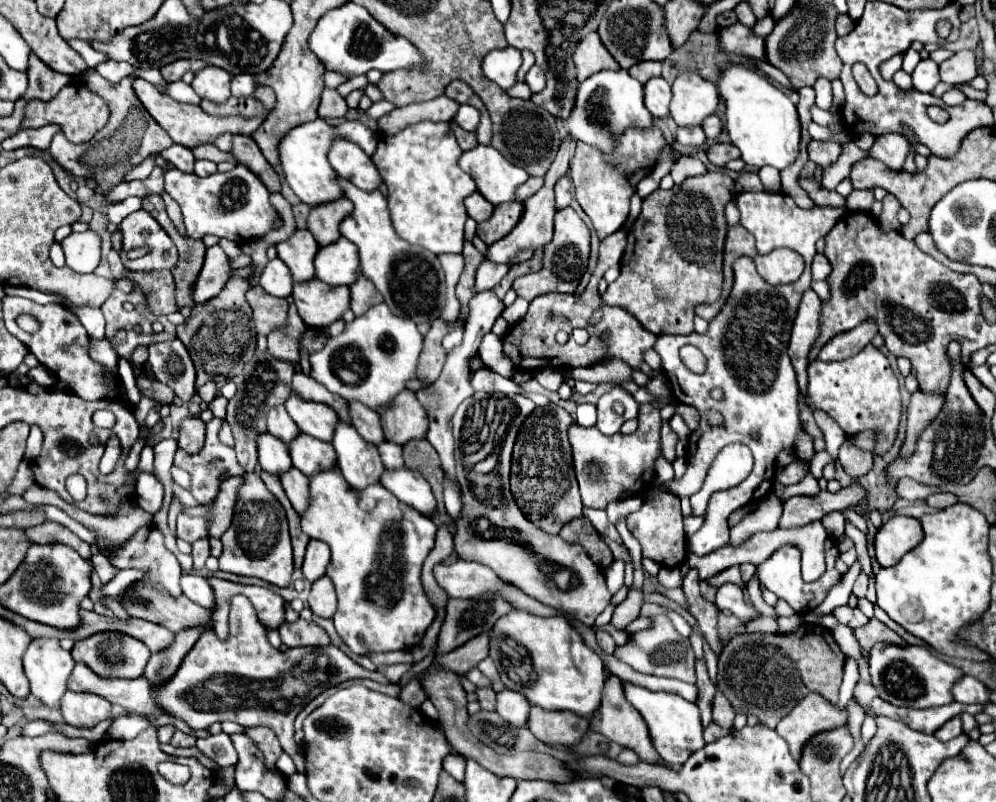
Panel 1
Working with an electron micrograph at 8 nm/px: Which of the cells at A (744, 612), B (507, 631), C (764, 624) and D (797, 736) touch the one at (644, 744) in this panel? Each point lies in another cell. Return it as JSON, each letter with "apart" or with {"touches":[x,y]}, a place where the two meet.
{"A":"apart","B":{"touches":[601,699]},"C":"apart","D":"apart"}

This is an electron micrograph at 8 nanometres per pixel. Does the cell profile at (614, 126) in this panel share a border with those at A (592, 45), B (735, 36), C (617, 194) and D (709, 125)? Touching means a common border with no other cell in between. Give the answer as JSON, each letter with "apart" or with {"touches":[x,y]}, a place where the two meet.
{"A":{"touches":[597,72]},"B":"apart","C":{"touches":[615,139]},"D":"apart"}

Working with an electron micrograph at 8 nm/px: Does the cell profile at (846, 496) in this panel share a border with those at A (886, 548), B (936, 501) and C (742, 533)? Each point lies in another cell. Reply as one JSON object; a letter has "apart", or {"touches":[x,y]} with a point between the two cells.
{"A":"apart","B":"apart","C":{"touches":[781,516]}}

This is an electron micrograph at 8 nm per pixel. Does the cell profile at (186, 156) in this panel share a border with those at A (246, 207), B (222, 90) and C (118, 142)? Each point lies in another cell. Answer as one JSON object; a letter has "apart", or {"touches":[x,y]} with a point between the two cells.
{"A":{"touches":[183,171]},"B":"apart","C":{"touches":[167,148]}}

